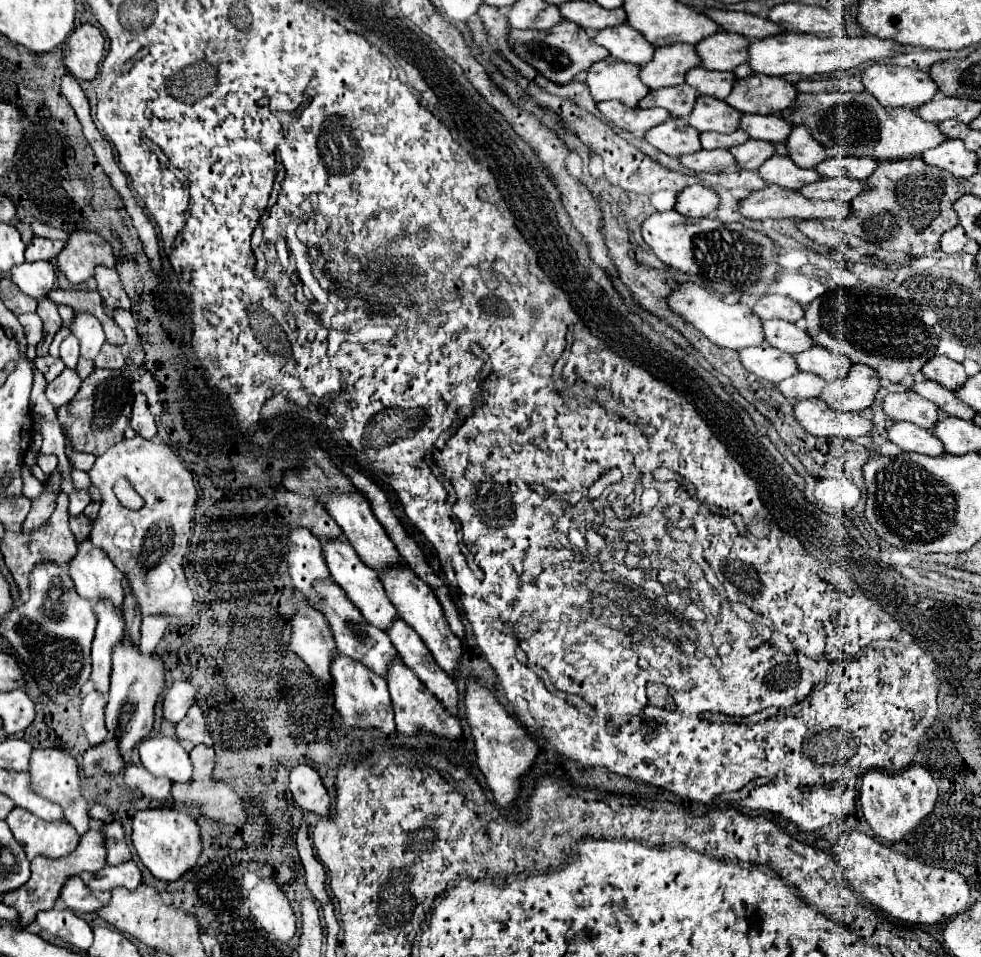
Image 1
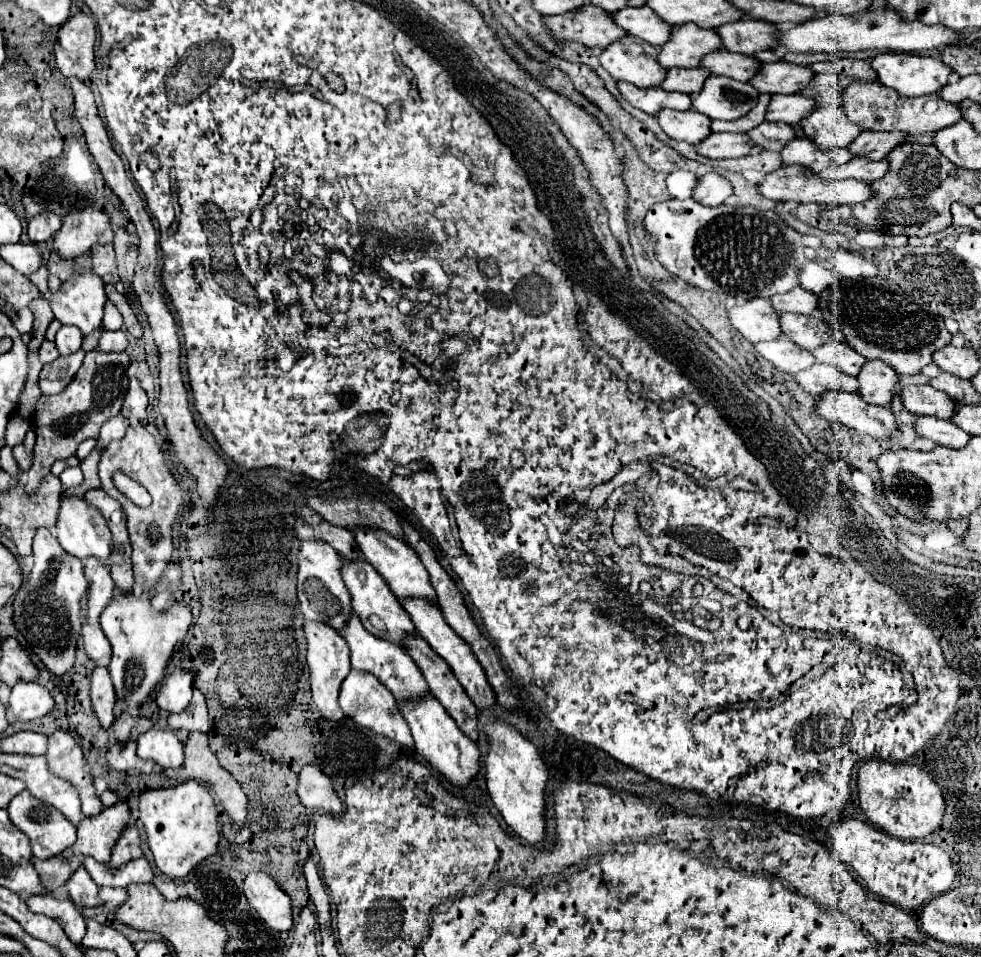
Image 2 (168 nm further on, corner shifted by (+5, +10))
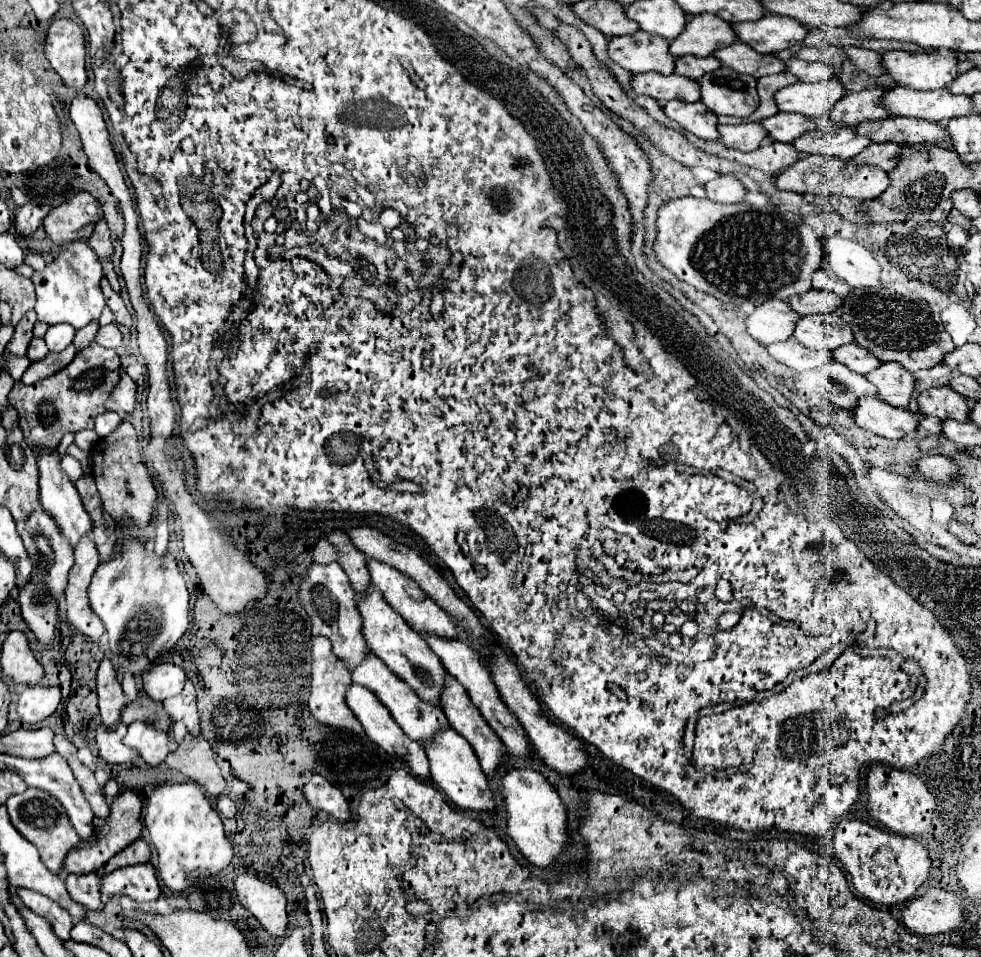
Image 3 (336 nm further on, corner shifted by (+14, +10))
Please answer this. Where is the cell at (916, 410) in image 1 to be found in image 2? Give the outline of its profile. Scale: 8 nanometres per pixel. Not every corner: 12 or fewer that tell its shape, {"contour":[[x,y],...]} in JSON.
{"contour":[[929,384],[903,388],[897,396],[913,414],[949,420],[955,402]]}

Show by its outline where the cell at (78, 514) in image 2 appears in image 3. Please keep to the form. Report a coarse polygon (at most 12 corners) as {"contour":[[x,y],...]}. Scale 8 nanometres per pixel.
{"contour":[[58,450],[36,454],[42,508],[76,546],[92,520]]}

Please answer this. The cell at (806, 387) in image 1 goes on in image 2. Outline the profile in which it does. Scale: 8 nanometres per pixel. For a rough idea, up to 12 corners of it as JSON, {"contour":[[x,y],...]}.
{"contour":[[827,364],[793,374],[811,396],[857,390],[857,378]]}

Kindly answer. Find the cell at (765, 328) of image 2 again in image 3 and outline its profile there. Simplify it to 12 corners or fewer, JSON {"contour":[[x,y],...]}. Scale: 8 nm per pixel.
{"contour":[[768,300],[746,318],[748,334],[774,344],[792,338],[802,316]]}

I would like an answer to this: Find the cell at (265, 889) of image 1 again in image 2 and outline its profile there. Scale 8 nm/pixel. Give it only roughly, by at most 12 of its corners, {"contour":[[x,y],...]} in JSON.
{"contour":[[247,874],[243,892],[269,928],[293,926],[291,900],[271,876]]}

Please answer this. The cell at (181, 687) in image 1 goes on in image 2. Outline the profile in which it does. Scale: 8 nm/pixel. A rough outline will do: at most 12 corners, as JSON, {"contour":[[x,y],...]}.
{"contour":[[175,670],[161,682],[157,706],[183,712],[191,702],[193,676]]}

